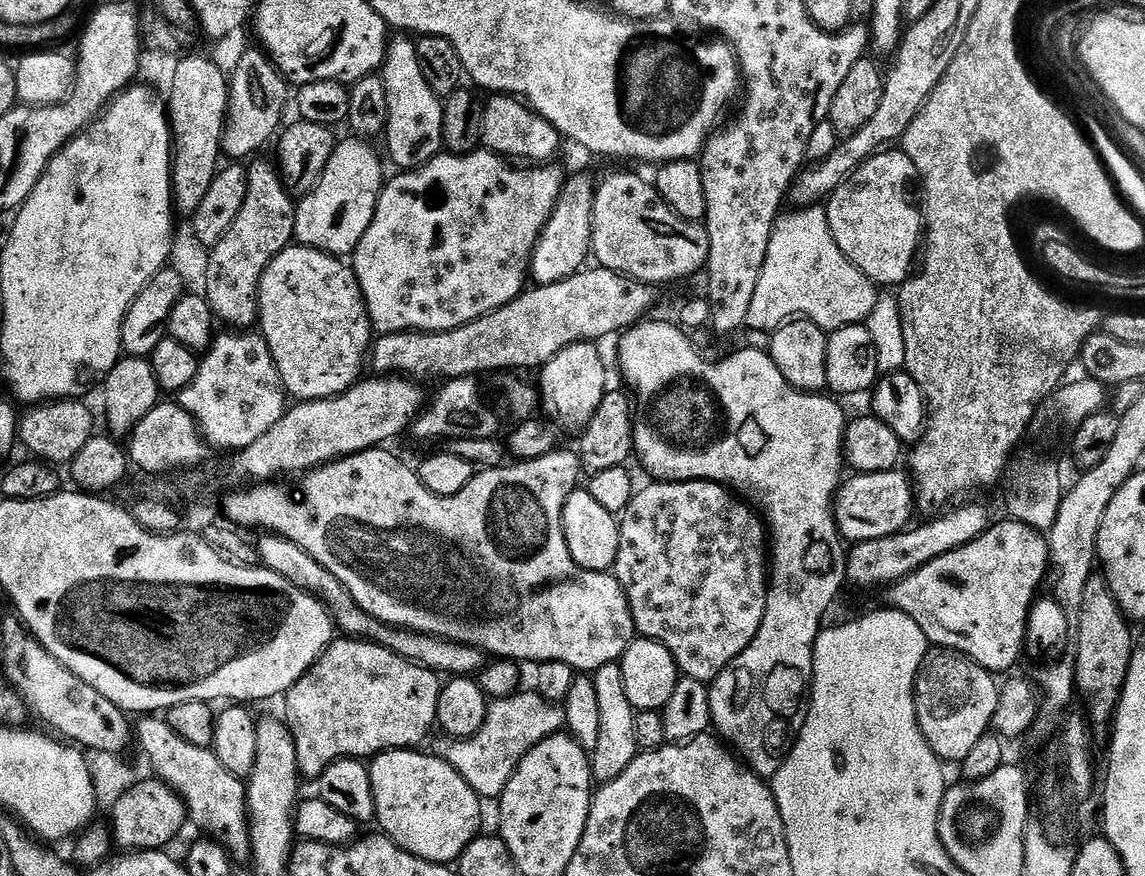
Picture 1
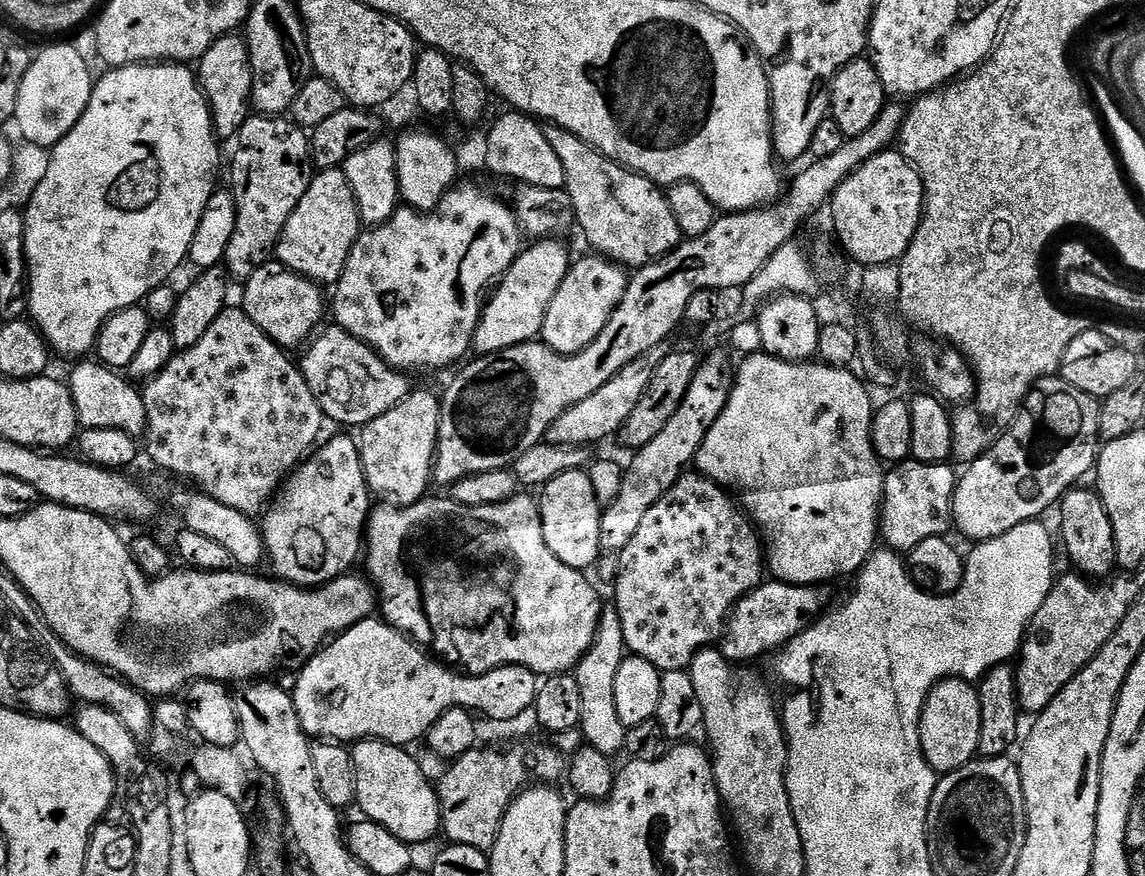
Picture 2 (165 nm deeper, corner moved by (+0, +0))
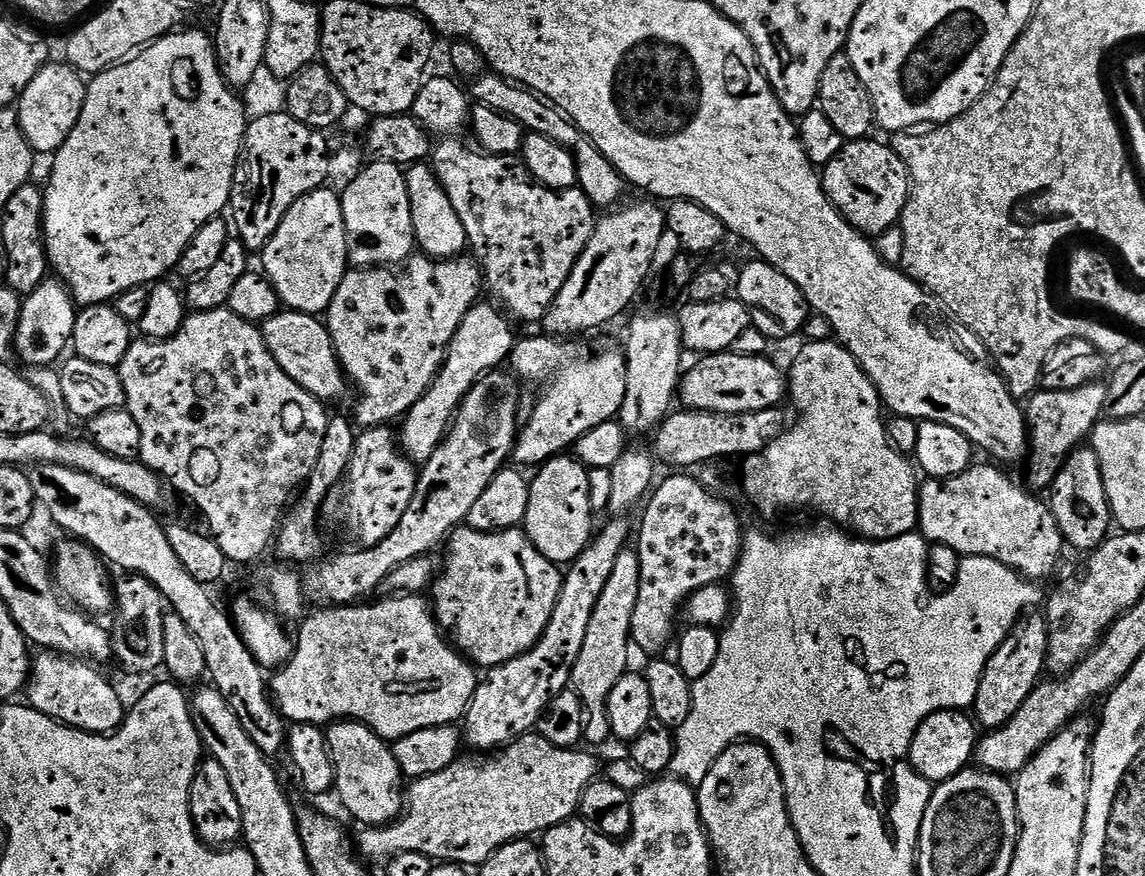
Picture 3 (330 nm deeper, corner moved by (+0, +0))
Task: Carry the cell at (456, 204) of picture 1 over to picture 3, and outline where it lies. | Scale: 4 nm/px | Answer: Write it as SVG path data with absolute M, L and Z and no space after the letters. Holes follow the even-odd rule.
M416 254L416 255L413 255L411 257L411 259L409 259L407 261L406 269L407 268L408 268L408 276L395 276L395 274L392 273L395 271L393 271L393 269L391 267L388 267L388 266L381 266L378 268L370 268L367 270L349 270L349 271L345 272L344 277L342 278L342 282L340 283L340 285L338 286L338 290L334 294L334 298L332 299L332 304L328 308L328 311L326 313L326 323L328 325L328 333L330 335L332 335L332 341L334 342L334 346L336 347L336 353L338 354L338 358L340 359L340 367L344 369L346 376L347 376L347 379L349 381L353 380L353 382L356 383L358 387L360 387L361 394L364 395L364 397L362 397L361 400L357 402L357 404L356 404L356 416L354 415L355 423L357 425L359 425L359 427L361 429L379 428L385 422L392 422L392 421L388 421L388 420L396 420L397 419L396 421L399 421L401 419L401 417L403 417L405 415L405 413L407 413L408 409L411 408L412 405L415 404L416 401L419 400L420 397L423 396L425 392L427 392L428 387L430 387L430 385L432 385L432 381L435 380L436 374L440 370L440 365L444 363L444 357L445 357L447 350L448 350L448 344L451 343L456 331L459 330L460 323L462 322L462 318L466 318L466 314L468 313L468 311L470 311L473 304L477 303L479 296L476 296L476 295L479 294L480 288L481 288L481 292L482 292L482 272L481 272L481 269L479 267L477 267L477 265L475 268L475 266L472 265L470 261L468 261L468 258L460 258L460 259L453 258L451 260L433 260L433 259L423 255L423 254Z

